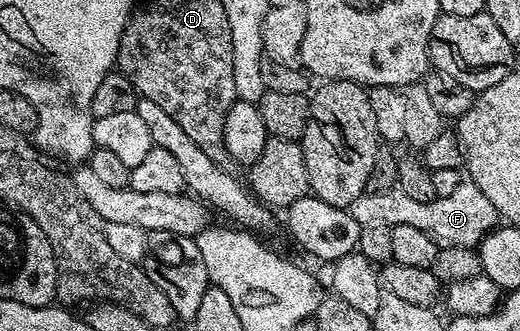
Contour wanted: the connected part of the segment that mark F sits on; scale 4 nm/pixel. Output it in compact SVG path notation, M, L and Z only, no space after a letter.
M470 181L457 185L449 197L432 197L428 200L414 199L398 189L381 193L366 190L361 197L357 197L357 201L351 203L349 210L351 216L363 227L413 225L421 229L421 233L429 233L438 247L478 248L483 238L495 230L501 219L493 201L489 201L479 186Z

